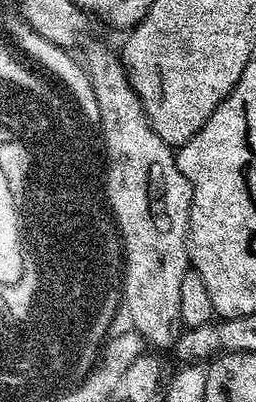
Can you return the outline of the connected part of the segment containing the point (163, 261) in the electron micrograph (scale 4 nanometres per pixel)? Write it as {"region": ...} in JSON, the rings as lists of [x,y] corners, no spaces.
{"region":[[[99,46],[93,49],[89,54],[88,62],[85,62],[88,74],[91,77],[91,83],[93,84],[96,106],[99,108],[101,125],[105,127],[105,134],[107,134],[107,146],[109,146],[109,160],[111,160],[111,172],[109,172],[109,194],[111,194],[111,202],[113,202],[113,208],[119,216],[119,222],[123,226],[123,232],[125,232],[125,238],[127,238],[127,254],[124,257],[124,272],[123,272],[123,293],[121,295],[121,302],[126,314],[131,320],[130,325],[132,329],[144,338],[144,341],[153,348],[159,348],[155,346],[167,346],[172,347],[174,342],[182,333],[183,325],[180,320],[181,314],[181,283],[184,280],[184,276],[189,273],[190,258],[187,252],[187,230],[188,224],[191,220],[191,208],[192,208],[192,186],[188,182],[188,178],[184,176],[179,168],[177,168],[175,160],[175,152],[169,148],[168,144],[155,132],[151,126],[150,117],[144,112],[143,102],[139,98],[139,94],[136,93],[131,86],[131,82],[128,80],[127,71],[124,69],[122,61],[115,55],[109,52],[107,49]]]}

